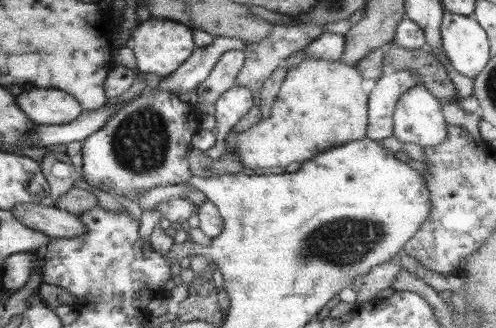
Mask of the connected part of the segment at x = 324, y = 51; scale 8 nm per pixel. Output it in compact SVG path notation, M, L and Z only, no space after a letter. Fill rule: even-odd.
M324 33L320 35L308 48L292 54L287 60L287 67L295 67L299 61L303 61L305 57L317 57L317 59L326 59L327 61L342 60L346 48L344 35L340 33Z

